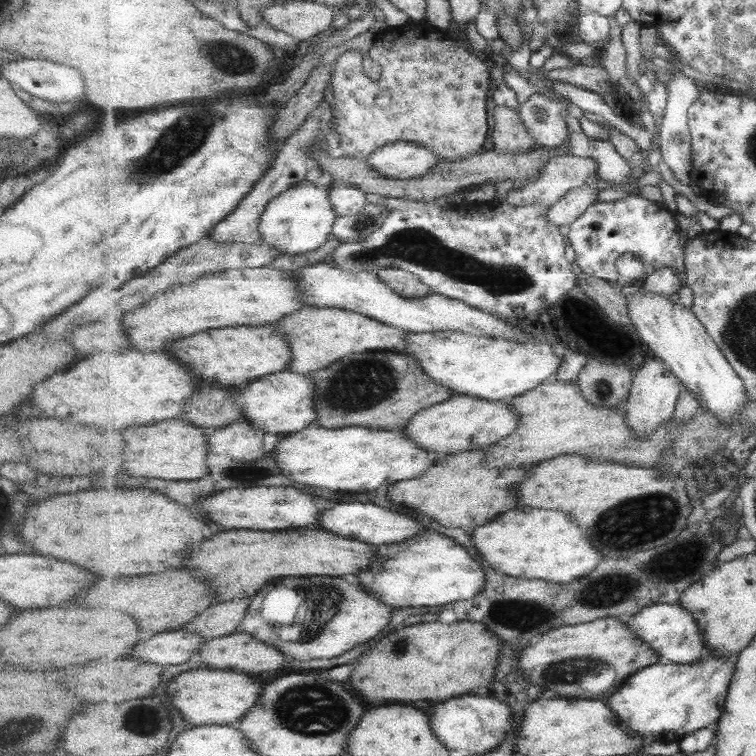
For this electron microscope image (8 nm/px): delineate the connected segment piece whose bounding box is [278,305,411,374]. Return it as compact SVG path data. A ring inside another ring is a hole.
M309 305L278 323L279 331L288 340L293 353L287 370L297 374L317 372L351 353L371 350L403 352L407 346L406 338L411 334L351 309L319 308Z

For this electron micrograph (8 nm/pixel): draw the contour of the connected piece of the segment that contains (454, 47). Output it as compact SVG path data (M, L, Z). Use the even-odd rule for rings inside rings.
M427 21L409 22L402 27L378 31L374 45L366 50L370 58L381 66L377 81L371 80L363 71L363 49L353 48L338 58L331 82L329 94L334 96L337 109L335 132L344 155L367 161L376 150L397 140L419 142L445 161L467 159L482 152L489 134L487 94L489 80L492 80L489 77L490 63L485 55L467 48L461 39L451 38L449 30L443 31Z

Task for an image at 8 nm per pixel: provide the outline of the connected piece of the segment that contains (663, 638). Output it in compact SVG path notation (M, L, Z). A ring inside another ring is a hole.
M653 604L641 610L628 623L628 628L642 638L659 655L659 663L697 665L707 657L700 628L693 615L678 604Z

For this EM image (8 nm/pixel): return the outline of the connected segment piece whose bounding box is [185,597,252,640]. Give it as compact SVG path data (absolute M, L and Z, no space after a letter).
M252 597L230 600L203 609L185 627L200 634L206 640L219 638L237 632L241 620L252 603Z

